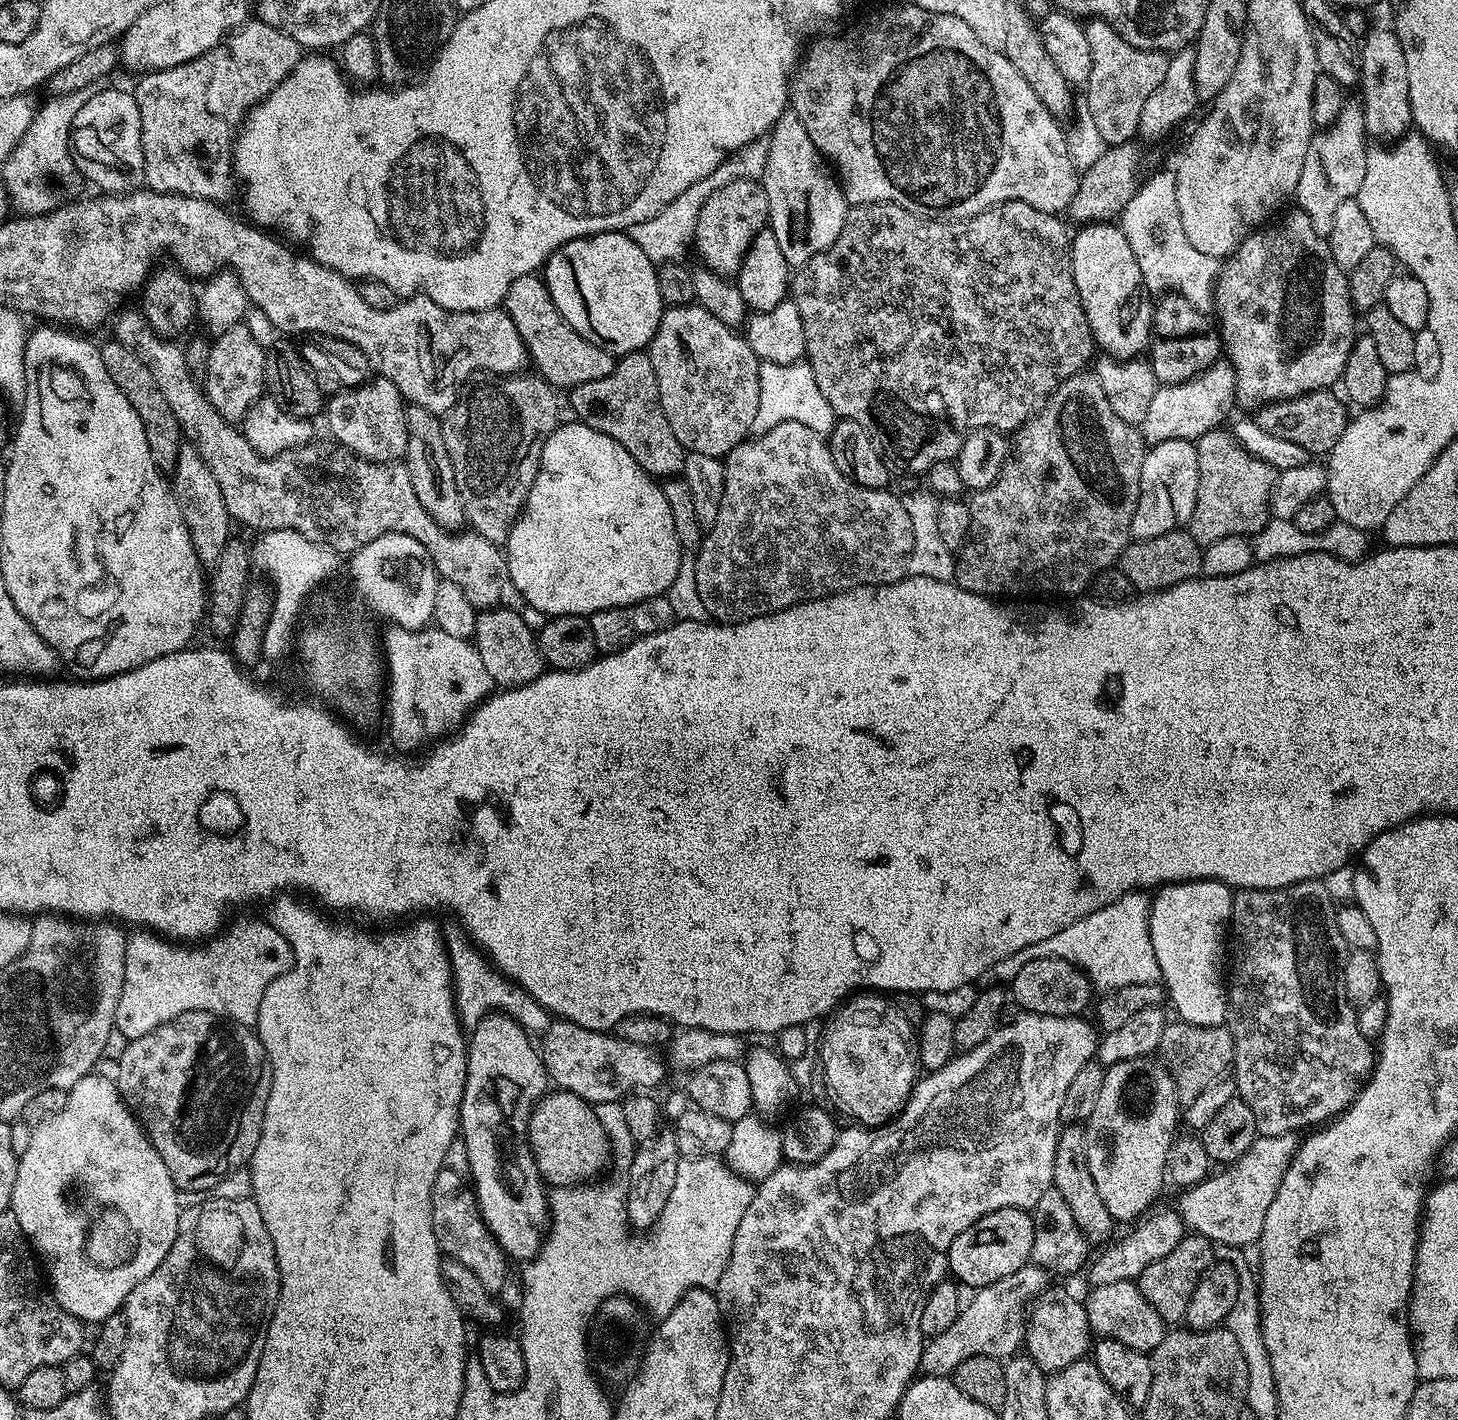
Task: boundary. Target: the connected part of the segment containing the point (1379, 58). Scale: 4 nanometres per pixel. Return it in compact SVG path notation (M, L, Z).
M1391 23L1376 24L1363 33L1359 41L1360 49L1360 83L1359 99L1364 106L1364 130L1369 137L1381 136L1381 141L1392 142L1405 135L1413 127L1412 111L1410 110L1410 82L1406 74L1406 54L1402 54L1400 39L1396 37L1396 29Z

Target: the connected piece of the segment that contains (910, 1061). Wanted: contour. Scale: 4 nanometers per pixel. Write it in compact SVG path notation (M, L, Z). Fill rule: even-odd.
M856 994L845 999L827 1017L828 1025L820 1036L818 1072L824 1075L824 1092L837 1113L849 1116L849 1121L860 1126L879 1126L899 1116L918 1079L918 1036L914 1024L912 1028L907 1014L888 1000L891 999L884 994Z

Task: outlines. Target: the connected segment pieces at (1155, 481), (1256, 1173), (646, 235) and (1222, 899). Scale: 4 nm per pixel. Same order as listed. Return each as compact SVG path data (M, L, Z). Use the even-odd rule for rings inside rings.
M1171 440L1153 444L1145 451L1140 471L1140 493L1136 499L1136 509L1128 527L1132 540L1158 538L1167 532L1177 531L1176 524L1176 472L1195 473L1197 454L1191 440Z
M1257 1135L1255 1142L1250 1146L1242 1158L1238 1158L1235 1164L1227 1165L1220 1173L1209 1174L1201 1184L1196 1184L1183 1193L1180 1200L1180 1216L1184 1219L1183 1227L1191 1230L1197 1236L1204 1236L1212 1241L1213 1245L1228 1245L1243 1249L1246 1244L1255 1245L1260 1239L1262 1222L1266 1216L1266 1210L1270 1208L1270 1202L1274 1202L1274 1194L1286 1174L1292 1155L1296 1153L1298 1140L1295 1135L1286 1136L1261 1136Z
M729 158L723 164L719 164L712 171L711 176L702 178L690 185L683 194L674 198L674 202L670 202L670 206L666 206L658 214L654 214L654 218L646 218L646 222L632 225L630 235L632 241L638 246L638 250L642 250L642 254L646 254L646 258L657 266L679 261L681 259L679 256L683 254L686 248L689 249L689 241L693 239L693 228L699 216L700 208L710 198L714 185L724 185L737 179L737 176L737 161Z
M1188 880L1185 884L1166 884L1163 885L1155 893L1156 897L1151 897L1150 907L1146 912L1146 940L1150 945L1150 956L1156 959L1156 968L1160 971L1159 979L1162 981L1163 987L1166 989L1167 999L1176 1007L1176 1012L1181 1021L1185 1024L1193 1024L1194 1026L1202 1026L1203 1028L1215 1028L1223 1025L1227 1015L1227 997L1226 997L1226 984L1220 975L1225 975L1226 968L1220 965L1220 959L1225 959L1226 956L1226 928L1225 925L1229 923L1232 912L1232 897L1234 895L1233 889L1229 888L1226 884L1219 884L1216 880Z

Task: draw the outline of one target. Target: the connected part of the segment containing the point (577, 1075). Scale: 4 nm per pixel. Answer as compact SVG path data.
M556 1018L547 1025L539 1040L538 1053L544 1068L548 1071L549 1081L557 1089L573 1092L593 1106L608 1104L611 1100L623 1101L629 1094L639 1093L639 1088L656 1088L664 1080L664 1064L655 1056L657 1053L653 1049L620 1040L608 1032L595 1032L569 1020Z

